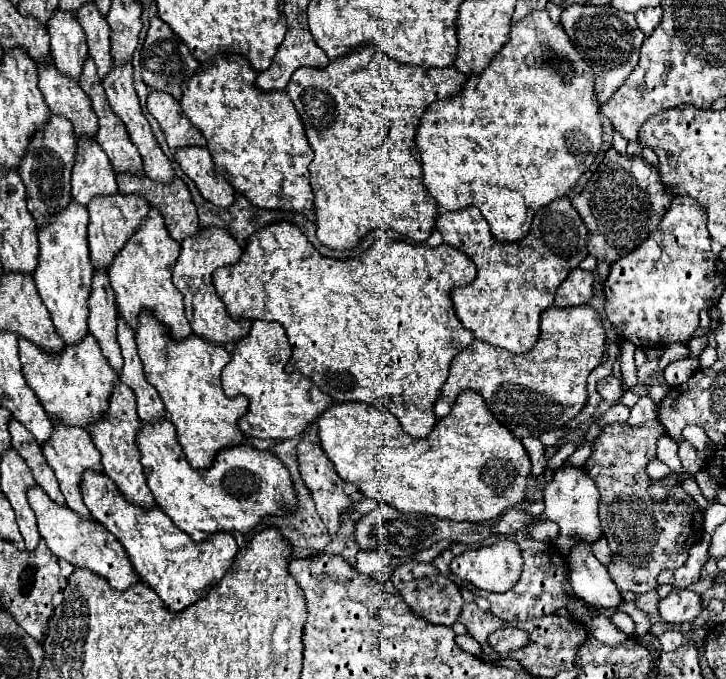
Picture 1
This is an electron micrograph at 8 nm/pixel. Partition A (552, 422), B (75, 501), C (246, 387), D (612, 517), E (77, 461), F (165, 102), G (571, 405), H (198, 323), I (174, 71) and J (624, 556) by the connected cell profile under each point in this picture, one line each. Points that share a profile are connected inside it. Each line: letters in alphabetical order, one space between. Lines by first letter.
A G
B E
C
D J
F
H
I

